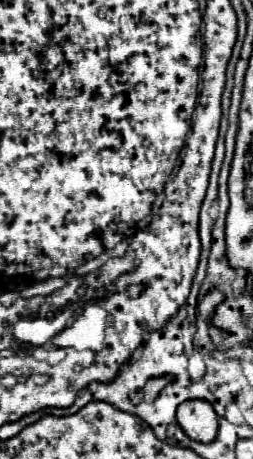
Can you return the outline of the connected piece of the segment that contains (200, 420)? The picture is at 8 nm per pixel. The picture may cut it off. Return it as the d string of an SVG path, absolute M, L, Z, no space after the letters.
M186 400L176 410L176 420L188 438L212 442L218 432L218 414L206 400Z

